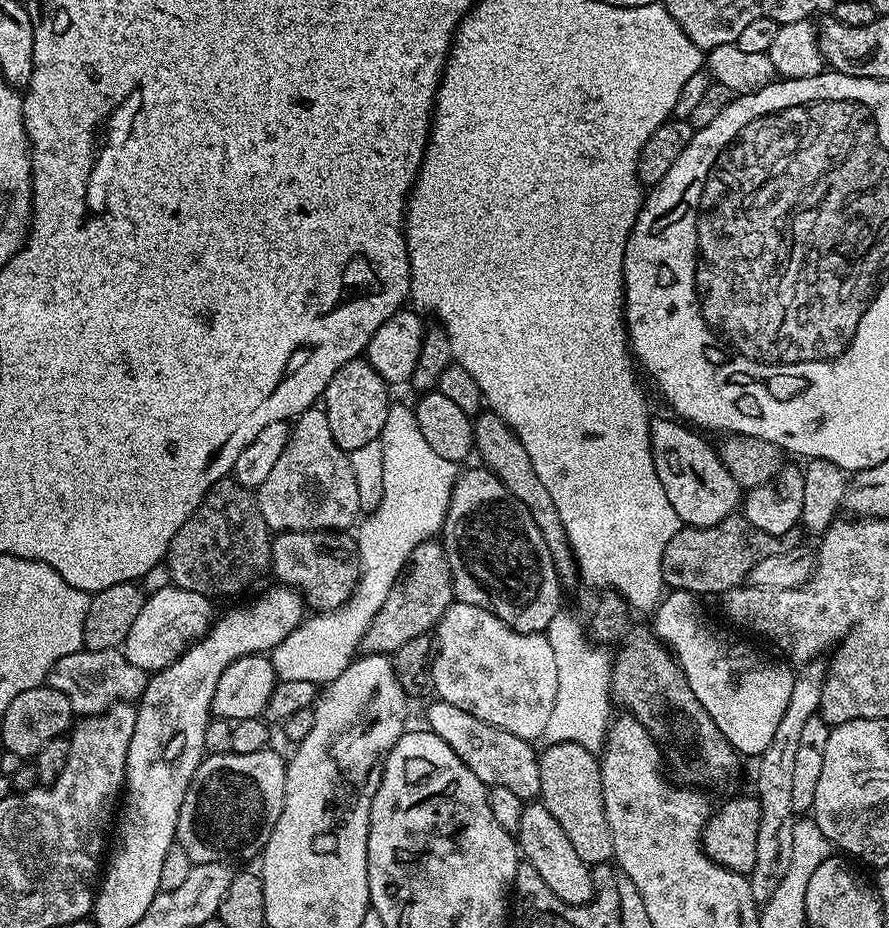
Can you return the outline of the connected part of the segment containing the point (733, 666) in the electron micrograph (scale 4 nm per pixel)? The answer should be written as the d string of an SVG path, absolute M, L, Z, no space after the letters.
M669 591L654 609L654 631L680 663L686 682L690 682L690 690L694 690L698 702L702 702L733 748L741 757L759 758L774 742L796 676L787 668L787 663L771 664L750 645L723 640L708 625L699 602L693 593Z

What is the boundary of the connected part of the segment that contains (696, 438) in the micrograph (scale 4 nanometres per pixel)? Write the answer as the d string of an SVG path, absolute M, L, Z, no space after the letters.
M653 419L648 426L648 441L654 470L658 470L658 482L662 482L662 490L666 490L666 498L670 498L670 506L674 506L674 514L678 514L681 525L709 528L741 507L741 486L720 461L719 451L713 445L711 448L700 437L703 435L699 431L679 419L671 419Z

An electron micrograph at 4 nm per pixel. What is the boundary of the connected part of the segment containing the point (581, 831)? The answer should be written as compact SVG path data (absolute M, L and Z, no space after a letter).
M574 742L551 744L545 749L545 752L539 753L542 778L539 799L546 810L554 814L558 826L562 826L582 862L590 866L609 863L613 859L614 842L606 820L604 787L597 753Z

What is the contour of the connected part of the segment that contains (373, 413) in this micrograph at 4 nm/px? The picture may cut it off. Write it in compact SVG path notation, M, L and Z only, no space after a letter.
M364 358L346 362L346 366L342 366L342 370L334 374L334 378L330 378L322 397L322 407L330 422L330 434L334 434L334 442L338 442L340 449L350 454L379 440L390 405L388 392L389 384Z

